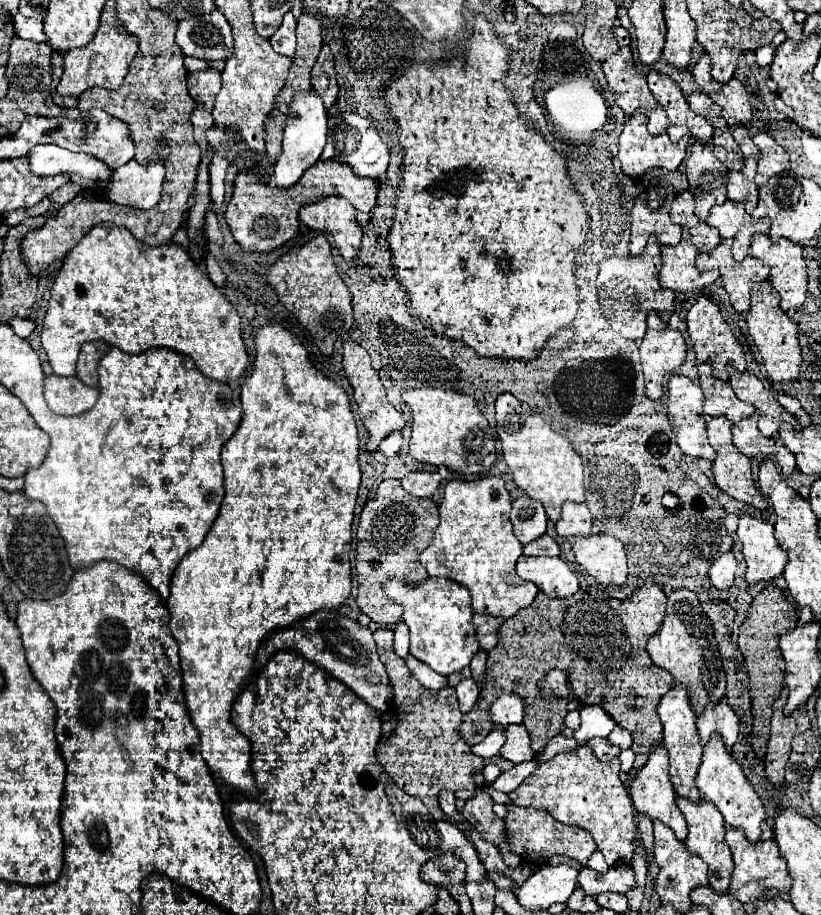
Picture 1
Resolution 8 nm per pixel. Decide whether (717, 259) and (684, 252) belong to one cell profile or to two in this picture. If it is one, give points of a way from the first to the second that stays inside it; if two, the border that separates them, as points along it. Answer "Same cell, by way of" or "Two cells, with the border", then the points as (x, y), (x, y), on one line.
Two cells, with the border (700, 252), (696, 260), (696, 266), (699, 270), (719, 270), (719, 273), (721, 273), (719, 282)

